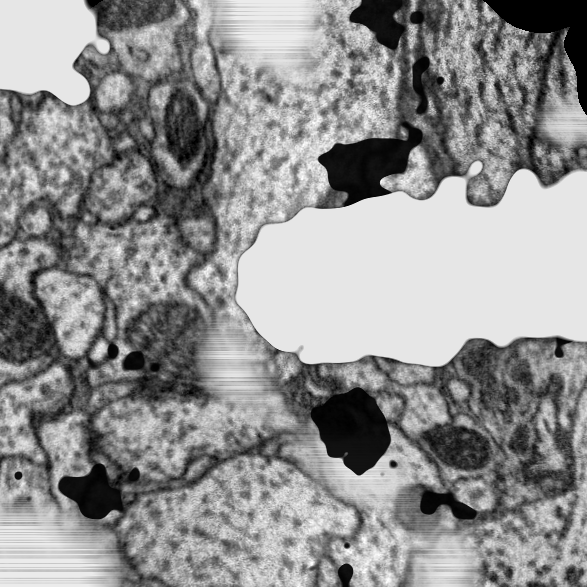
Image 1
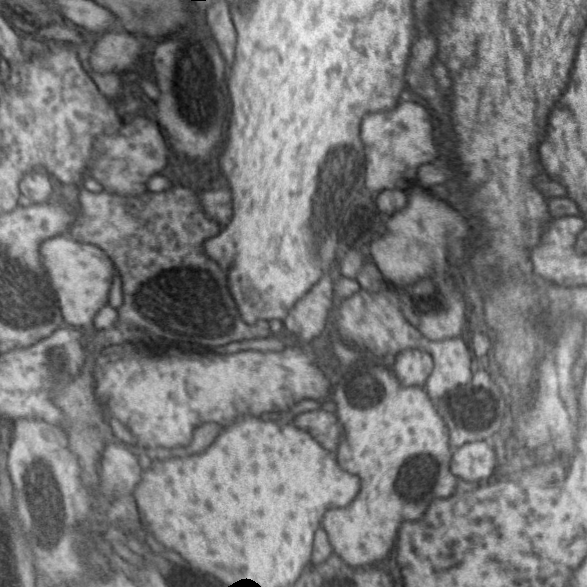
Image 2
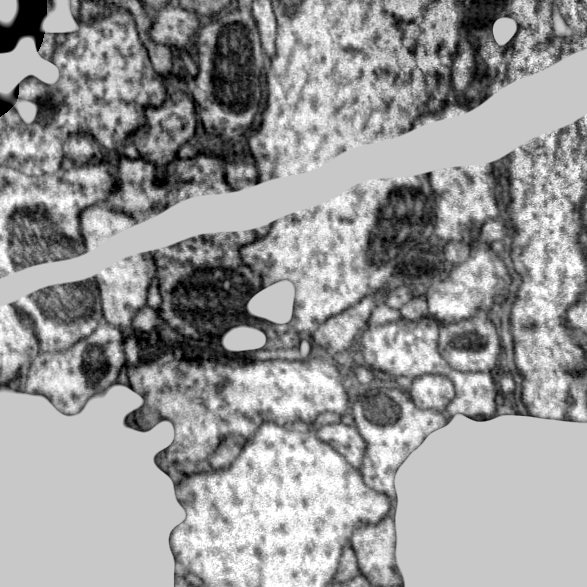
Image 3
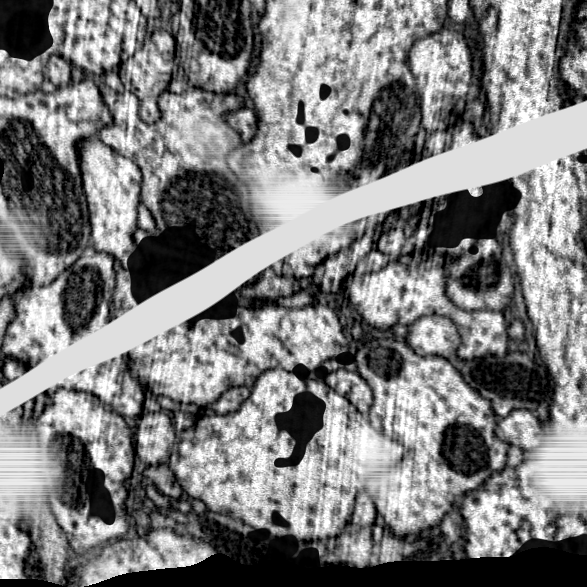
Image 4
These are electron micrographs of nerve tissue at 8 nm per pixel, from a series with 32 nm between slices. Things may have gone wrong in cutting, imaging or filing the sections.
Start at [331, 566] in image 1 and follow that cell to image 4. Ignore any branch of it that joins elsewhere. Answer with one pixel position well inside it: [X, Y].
[365, 514]

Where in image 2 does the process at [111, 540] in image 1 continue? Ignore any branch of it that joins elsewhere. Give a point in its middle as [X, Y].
[124, 509]

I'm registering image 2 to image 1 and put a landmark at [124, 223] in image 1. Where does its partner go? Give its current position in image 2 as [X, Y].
[134, 193]

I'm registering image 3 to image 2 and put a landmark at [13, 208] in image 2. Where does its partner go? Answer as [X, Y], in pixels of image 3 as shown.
[54, 171]

